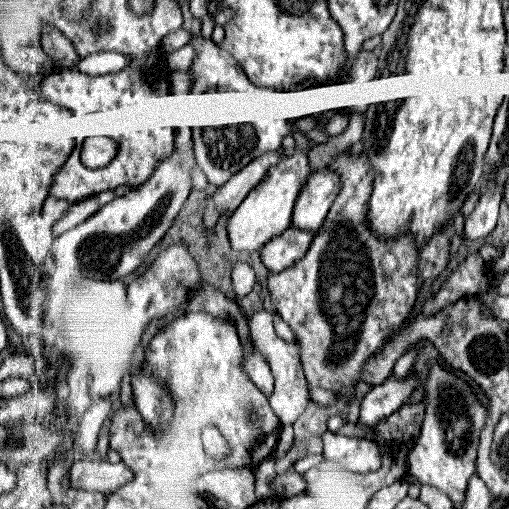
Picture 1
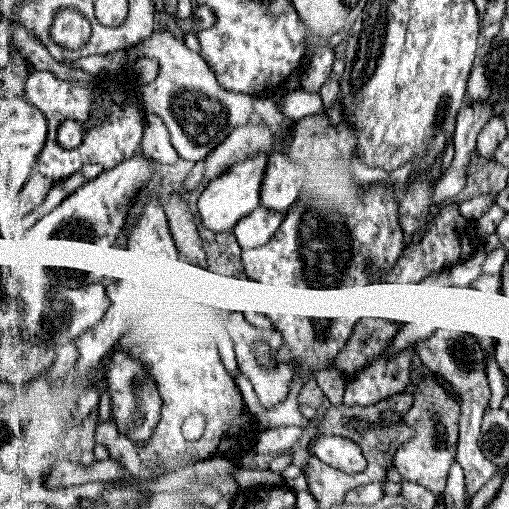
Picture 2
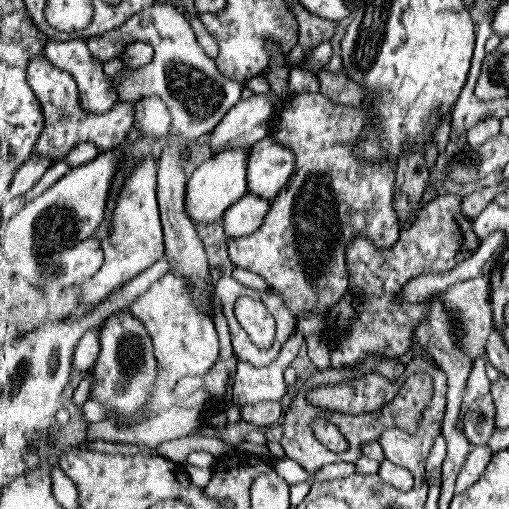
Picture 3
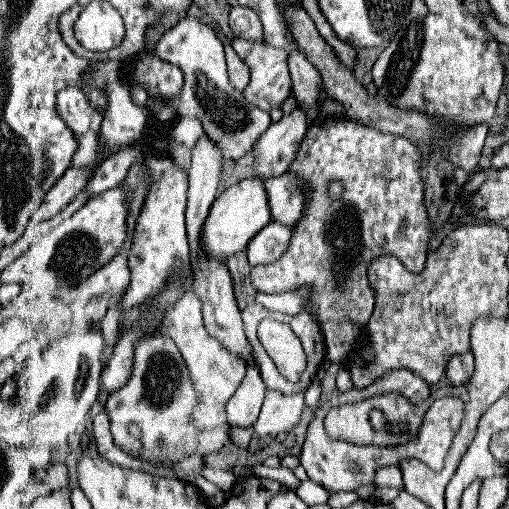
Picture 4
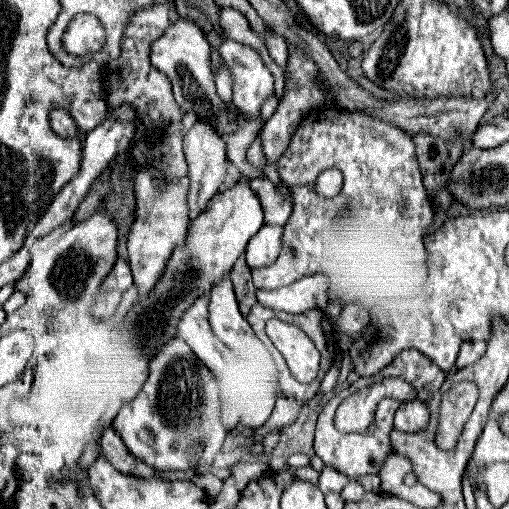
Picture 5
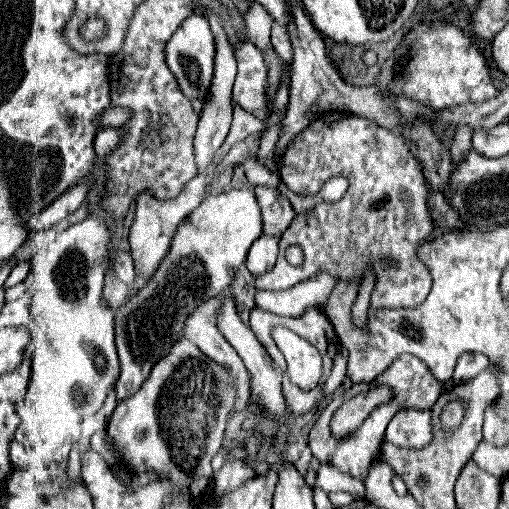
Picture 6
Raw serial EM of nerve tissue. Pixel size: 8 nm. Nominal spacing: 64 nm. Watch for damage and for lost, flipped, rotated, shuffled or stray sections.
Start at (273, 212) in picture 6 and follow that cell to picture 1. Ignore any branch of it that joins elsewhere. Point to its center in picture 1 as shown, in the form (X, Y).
(312, 204)

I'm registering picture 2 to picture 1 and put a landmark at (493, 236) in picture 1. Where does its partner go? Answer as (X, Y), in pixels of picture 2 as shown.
(470, 198)

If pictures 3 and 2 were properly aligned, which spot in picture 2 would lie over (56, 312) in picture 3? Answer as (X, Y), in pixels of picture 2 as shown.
(65, 352)

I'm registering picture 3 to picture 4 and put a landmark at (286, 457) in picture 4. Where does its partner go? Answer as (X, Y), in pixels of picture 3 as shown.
(264, 431)

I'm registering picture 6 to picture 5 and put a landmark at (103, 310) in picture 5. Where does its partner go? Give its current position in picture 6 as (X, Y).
(103, 306)

